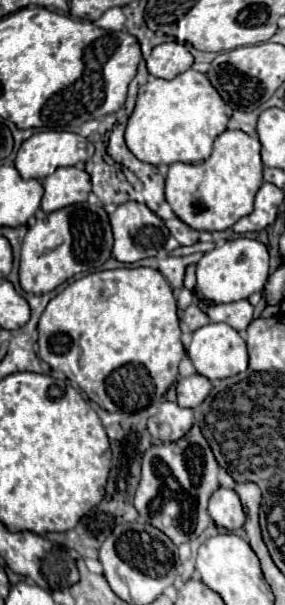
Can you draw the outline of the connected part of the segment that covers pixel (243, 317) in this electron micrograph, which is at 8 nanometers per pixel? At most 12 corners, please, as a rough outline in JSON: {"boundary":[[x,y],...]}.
{"boundary":[[244,301],[200,305],[210,321],[246,331],[254,307]]}

